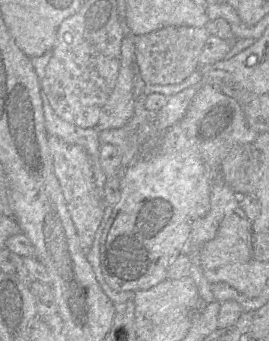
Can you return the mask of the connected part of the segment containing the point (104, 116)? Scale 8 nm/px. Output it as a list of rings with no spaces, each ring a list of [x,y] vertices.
[[[124,36],[121,43],[120,66],[115,86],[104,104],[96,128],[116,129],[125,126],[134,113],[133,96],[135,40]]]

